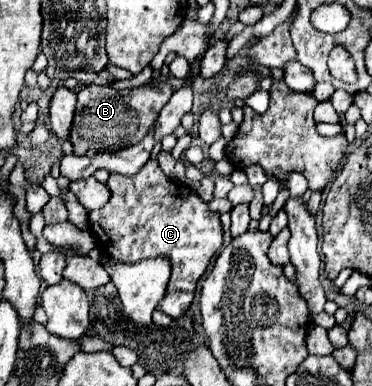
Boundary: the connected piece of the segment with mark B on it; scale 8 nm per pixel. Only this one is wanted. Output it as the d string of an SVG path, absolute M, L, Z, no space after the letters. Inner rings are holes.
M160 82L160 86L140 86L116 90L112 86L86 84L78 92L78 104L74 112L74 122L70 128L70 142L74 144L76 156L86 156L88 146L96 152L118 152L120 148L130 148L138 144L152 128L162 106L172 96L172 84ZM132 114L136 120L132 120Z

